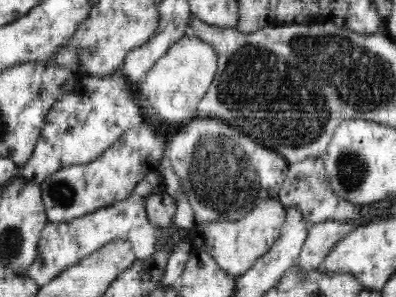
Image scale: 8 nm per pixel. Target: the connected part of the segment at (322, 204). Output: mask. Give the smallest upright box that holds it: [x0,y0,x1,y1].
[277,158,359,228]

